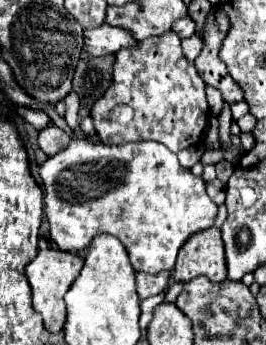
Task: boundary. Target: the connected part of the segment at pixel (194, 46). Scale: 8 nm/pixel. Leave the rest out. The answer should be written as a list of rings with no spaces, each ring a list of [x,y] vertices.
[[[193,35],[193,37],[189,37],[189,39],[183,39],[183,53],[185,53],[185,57],[187,57],[191,63],[197,59],[201,47],[203,47],[203,41],[201,41],[199,35]]]

